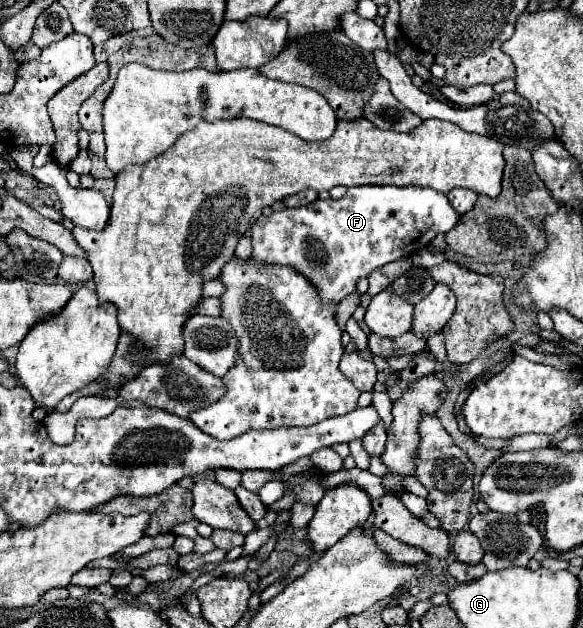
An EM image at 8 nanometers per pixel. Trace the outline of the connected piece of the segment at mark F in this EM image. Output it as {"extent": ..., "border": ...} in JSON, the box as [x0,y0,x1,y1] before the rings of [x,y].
{"extent":[251,185,459,303],"border":[[[365,185],[353,187],[341,199],[317,199],[305,207],[297,209],[283,209],[275,211],[269,217],[259,217],[251,227],[251,241],[253,241],[253,259],[261,263],[277,263],[289,265],[315,283],[319,295],[327,303],[339,303],[349,293],[355,291],[355,283],[361,277],[367,277],[371,271],[397,261],[401,257],[409,257],[415,251],[427,247],[435,235],[447,233],[459,215],[449,205],[447,197],[435,189],[423,189],[415,185],[407,187],[393,187],[393,185]]]}

